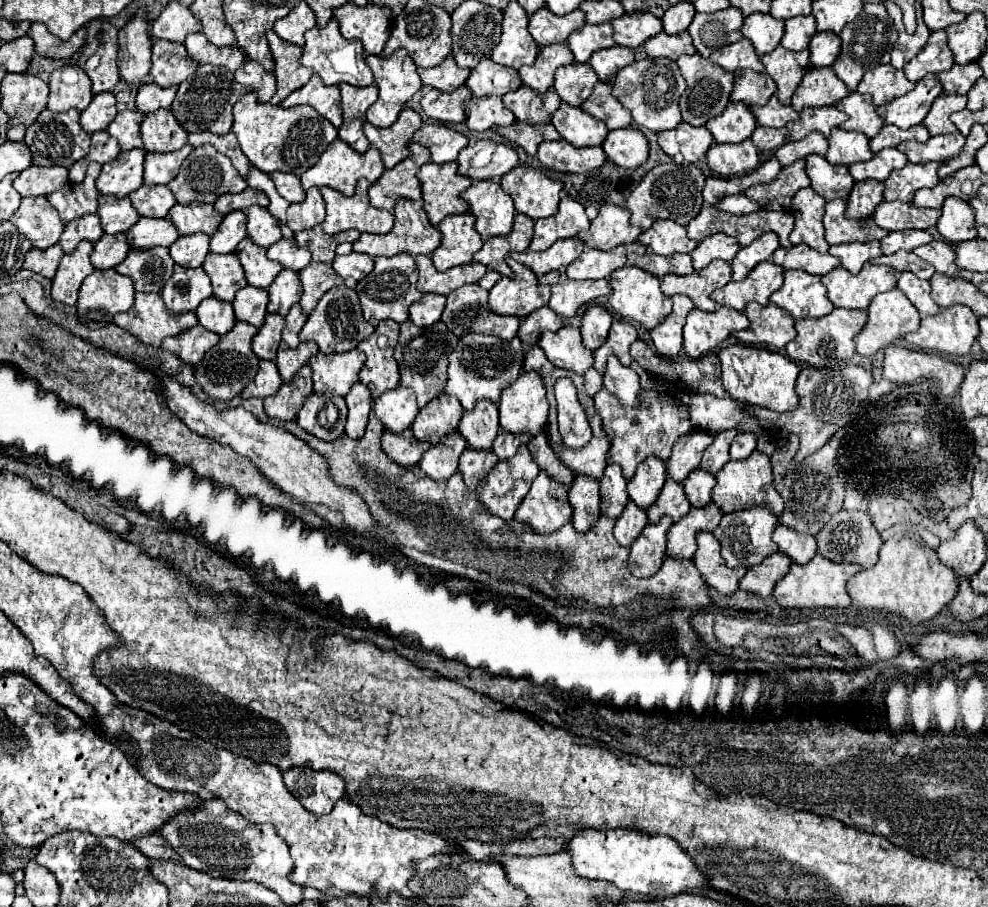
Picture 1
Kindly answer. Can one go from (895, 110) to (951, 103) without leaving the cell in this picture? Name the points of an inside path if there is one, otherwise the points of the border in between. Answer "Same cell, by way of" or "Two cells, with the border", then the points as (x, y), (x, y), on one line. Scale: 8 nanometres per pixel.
Two cells, with the border (921, 124), (936, 97), (943, 94)

